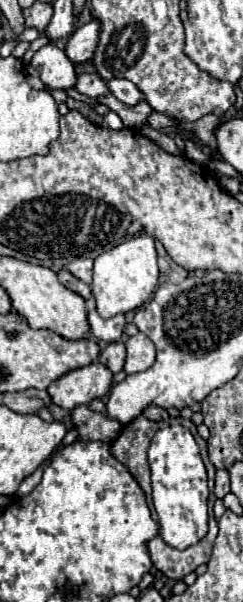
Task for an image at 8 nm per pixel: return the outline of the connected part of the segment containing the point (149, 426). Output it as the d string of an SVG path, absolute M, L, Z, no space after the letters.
M139 416L133 422L125 424L119 438L111 444L113 456L131 470L131 474L137 478L145 492L151 492L151 472L147 464L149 442L153 434L163 426L167 426L167 422L153 422L145 416Z

